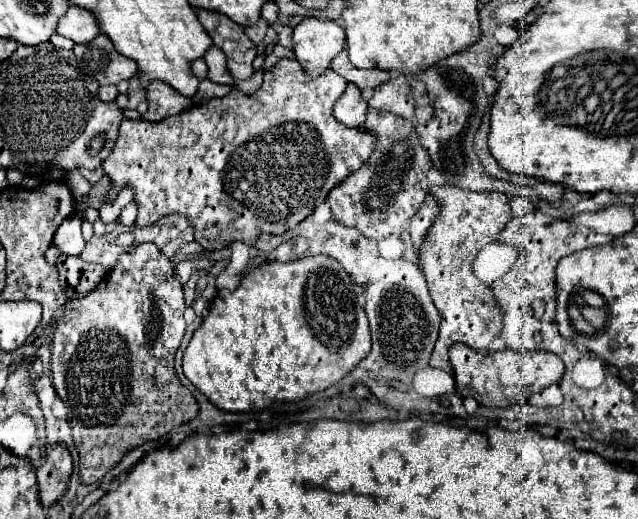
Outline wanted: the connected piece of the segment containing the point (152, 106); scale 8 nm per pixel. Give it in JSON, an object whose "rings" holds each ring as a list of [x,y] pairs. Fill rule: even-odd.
{"rings":[[[153,81],[149,85],[147,103],[149,103],[149,109],[147,109],[147,113],[141,115],[141,119],[151,121],[151,123],[159,123],[173,113],[183,113],[185,109],[189,109],[193,105],[191,99],[169,89],[169,85],[163,85],[163,81]]]}

